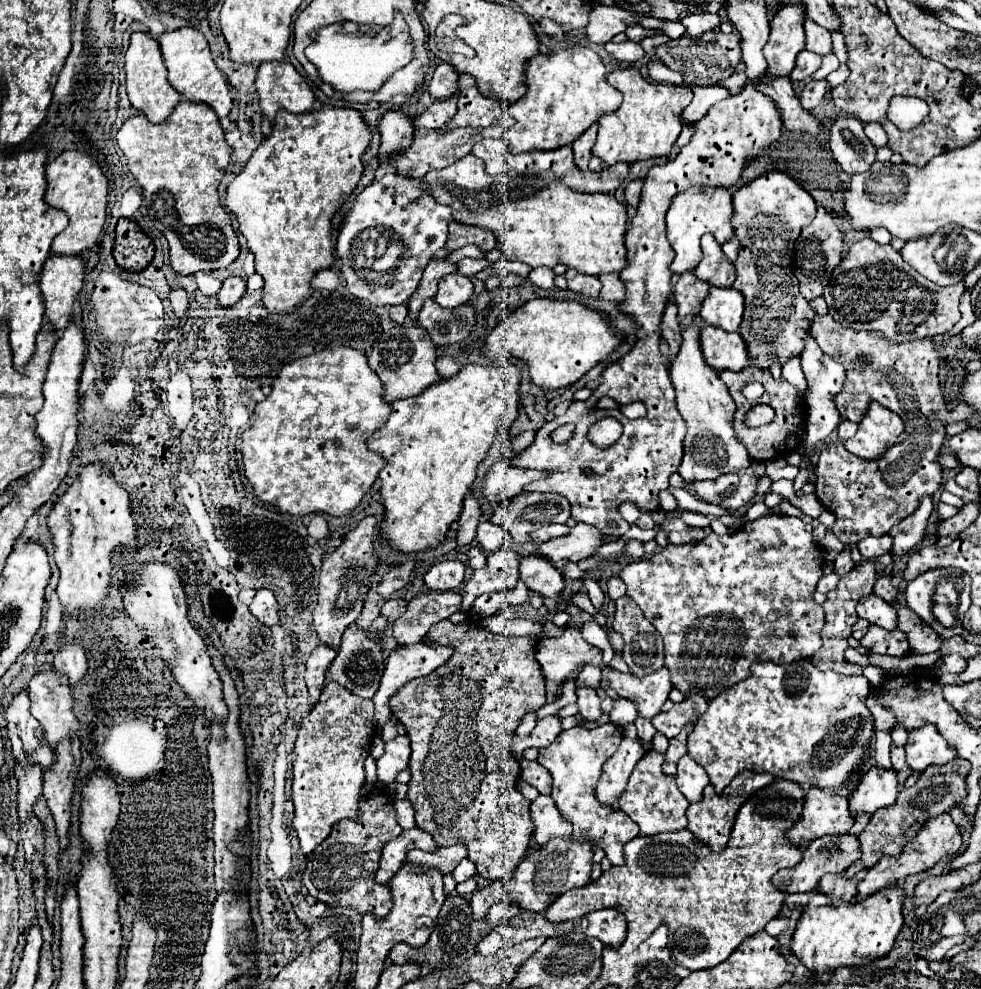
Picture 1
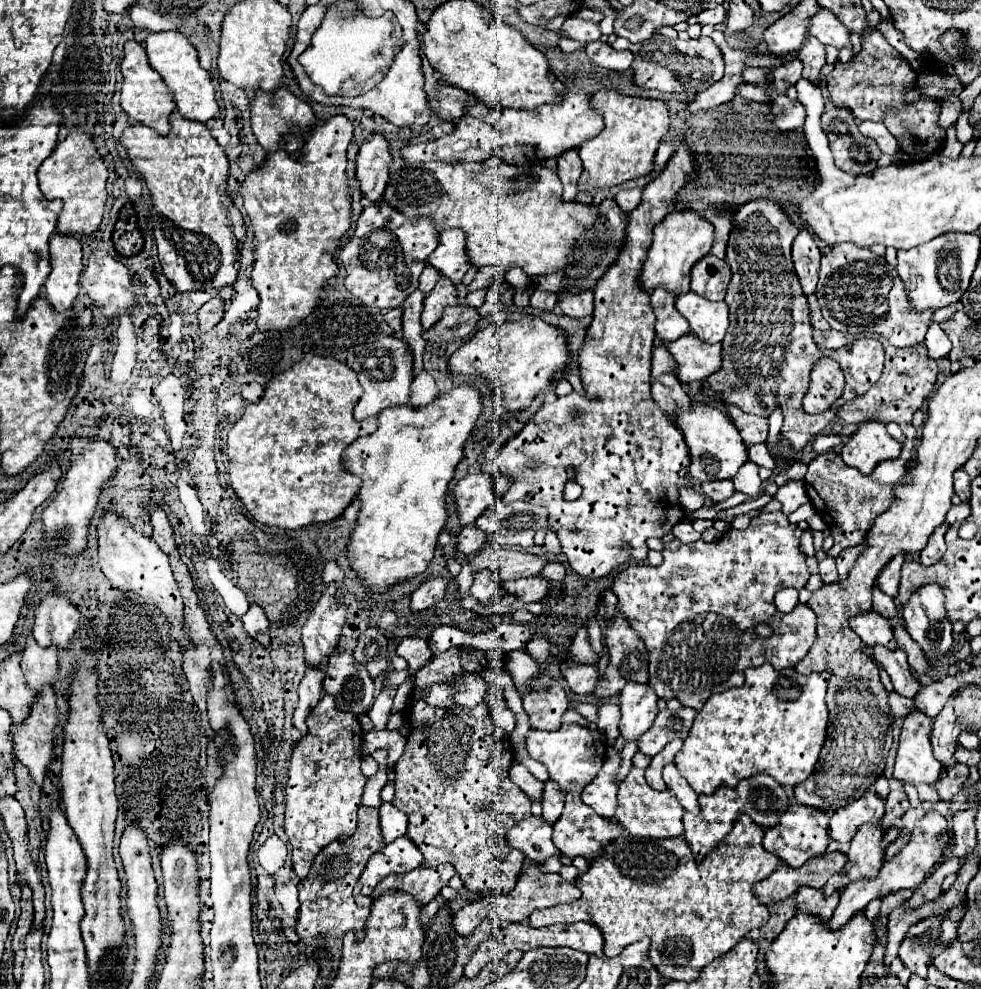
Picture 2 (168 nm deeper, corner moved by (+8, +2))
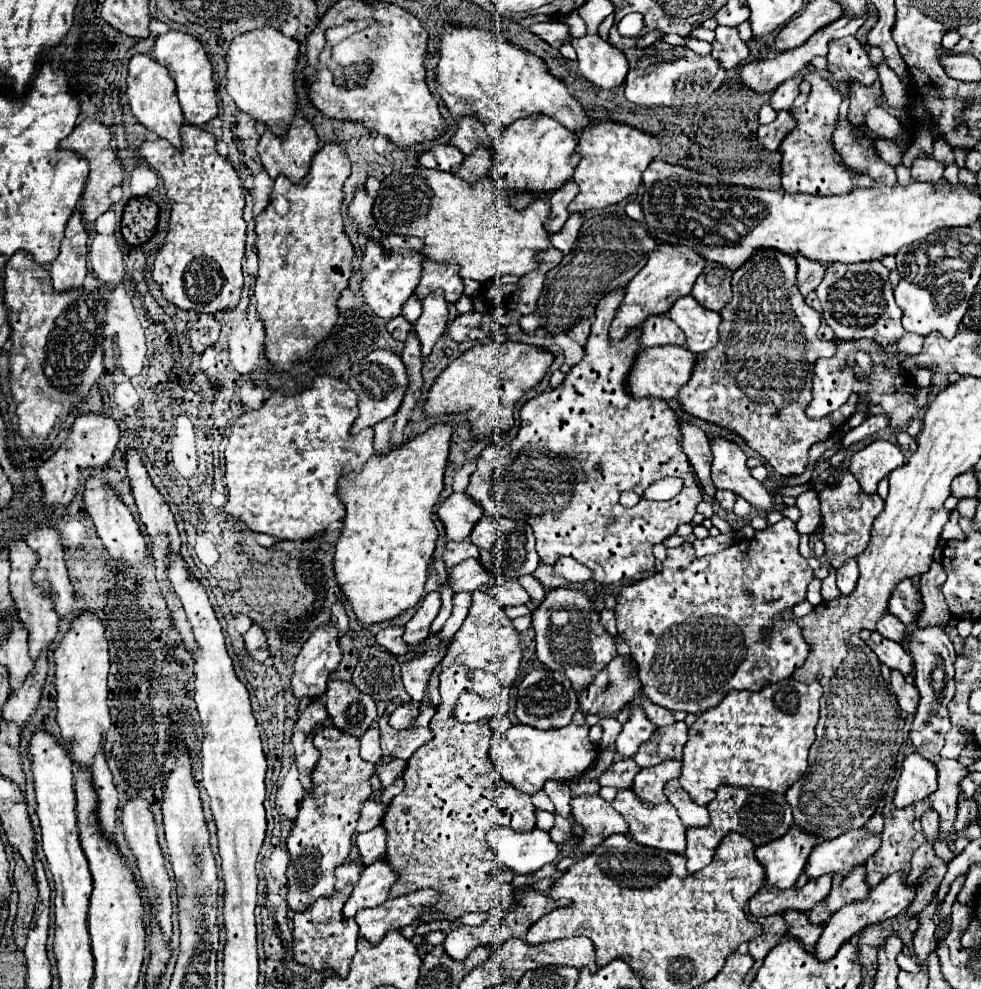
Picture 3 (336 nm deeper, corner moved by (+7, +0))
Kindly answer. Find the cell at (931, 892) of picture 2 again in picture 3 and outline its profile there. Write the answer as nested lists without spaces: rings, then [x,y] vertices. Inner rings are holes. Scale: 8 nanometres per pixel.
[[[937,897],[919,915],[919,929],[913,939],[913,949],[915,949],[915,955],[919,959],[919,967],[923,973],[927,973],[927,955],[931,951],[937,951],[937,947],[939,947],[939,943],[935,939],[935,923],[933,923],[935,909],[937,909]]]

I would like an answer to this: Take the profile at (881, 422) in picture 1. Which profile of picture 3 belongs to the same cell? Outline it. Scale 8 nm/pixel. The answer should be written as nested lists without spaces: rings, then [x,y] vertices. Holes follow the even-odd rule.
[[[873,441],[869,447],[861,449],[851,457],[849,471],[857,477],[863,491],[867,495],[873,495],[877,491],[879,481],[903,463],[905,455],[899,447],[889,441]]]

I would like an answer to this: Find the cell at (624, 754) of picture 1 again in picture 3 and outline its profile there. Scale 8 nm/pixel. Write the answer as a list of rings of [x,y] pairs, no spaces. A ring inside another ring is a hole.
[[[579,795],[571,799],[571,813],[583,827],[583,835],[575,845],[575,855],[589,855],[601,841],[613,833],[627,835],[627,821],[599,795]]]

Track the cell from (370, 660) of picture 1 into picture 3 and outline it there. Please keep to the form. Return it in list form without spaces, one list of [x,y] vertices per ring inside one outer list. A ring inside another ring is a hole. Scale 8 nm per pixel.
[[[331,679],[325,691],[325,707],[331,723],[353,737],[361,737],[377,719],[375,701],[353,683]]]

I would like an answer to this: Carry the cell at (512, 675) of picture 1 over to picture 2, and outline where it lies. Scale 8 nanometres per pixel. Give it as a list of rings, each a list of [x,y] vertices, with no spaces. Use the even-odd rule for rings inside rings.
[[[454,647],[446,653],[440,653],[414,675],[414,691],[408,699],[410,707],[402,711],[404,721],[410,723],[410,735],[406,739],[404,753],[394,767],[396,795],[392,799],[392,805],[408,815],[406,835],[422,851],[422,865],[434,867],[440,863],[452,863],[456,873],[462,877],[464,887],[468,887],[470,891],[506,895],[514,887],[516,877],[522,871],[524,857],[522,853],[518,853],[518,849],[510,849],[510,845],[506,845],[504,835],[506,829],[512,829],[518,821],[530,817],[528,795],[508,779],[508,769],[514,763],[512,743],[492,719],[488,701],[482,701],[480,705],[470,709],[460,705],[432,707],[422,697],[426,695],[430,685],[454,683],[456,675],[462,673],[466,673],[462,667],[462,649]]]

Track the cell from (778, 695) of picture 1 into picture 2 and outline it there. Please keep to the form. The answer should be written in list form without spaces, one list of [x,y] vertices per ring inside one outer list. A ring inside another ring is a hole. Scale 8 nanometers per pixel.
[[[764,663],[762,667],[746,669],[744,677],[746,681],[742,687],[732,687],[724,693],[716,693],[704,703],[704,707],[698,711],[694,719],[688,737],[684,739],[684,747],[678,751],[674,759],[676,767],[680,769],[680,773],[686,777],[686,781],[696,793],[710,795],[720,785],[734,787],[740,779],[748,779],[758,773],[770,775],[780,785],[794,787],[806,781],[816,769],[816,761],[826,743],[826,731],[830,719],[830,711],[826,705],[826,691],[832,673],[822,671],[822,673],[800,675],[796,669],[776,671],[774,667]]]

